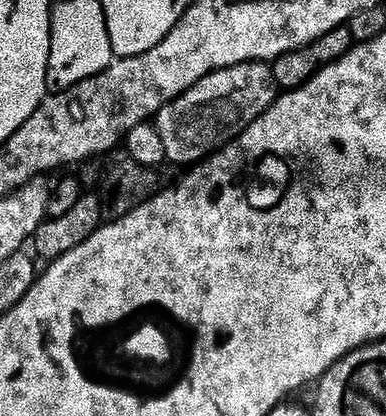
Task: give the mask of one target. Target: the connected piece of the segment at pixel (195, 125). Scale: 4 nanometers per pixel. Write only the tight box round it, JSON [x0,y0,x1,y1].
[155,62,279,168]

